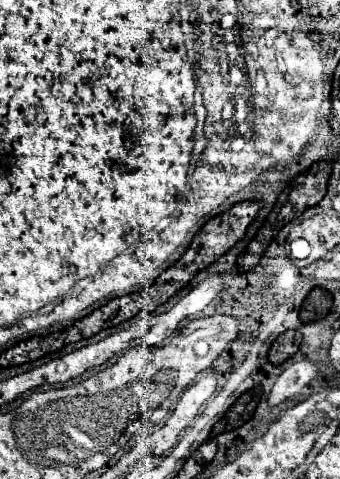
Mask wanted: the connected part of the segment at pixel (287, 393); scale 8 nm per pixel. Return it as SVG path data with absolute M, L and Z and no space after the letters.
M302 360L302 362L294 362L290 364L276 380L276 384L272 386L272 392L268 396L268 404L276 406L284 400L294 398L304 386L310 384L310 380L318 374L318 366L312 364L310 360Z

